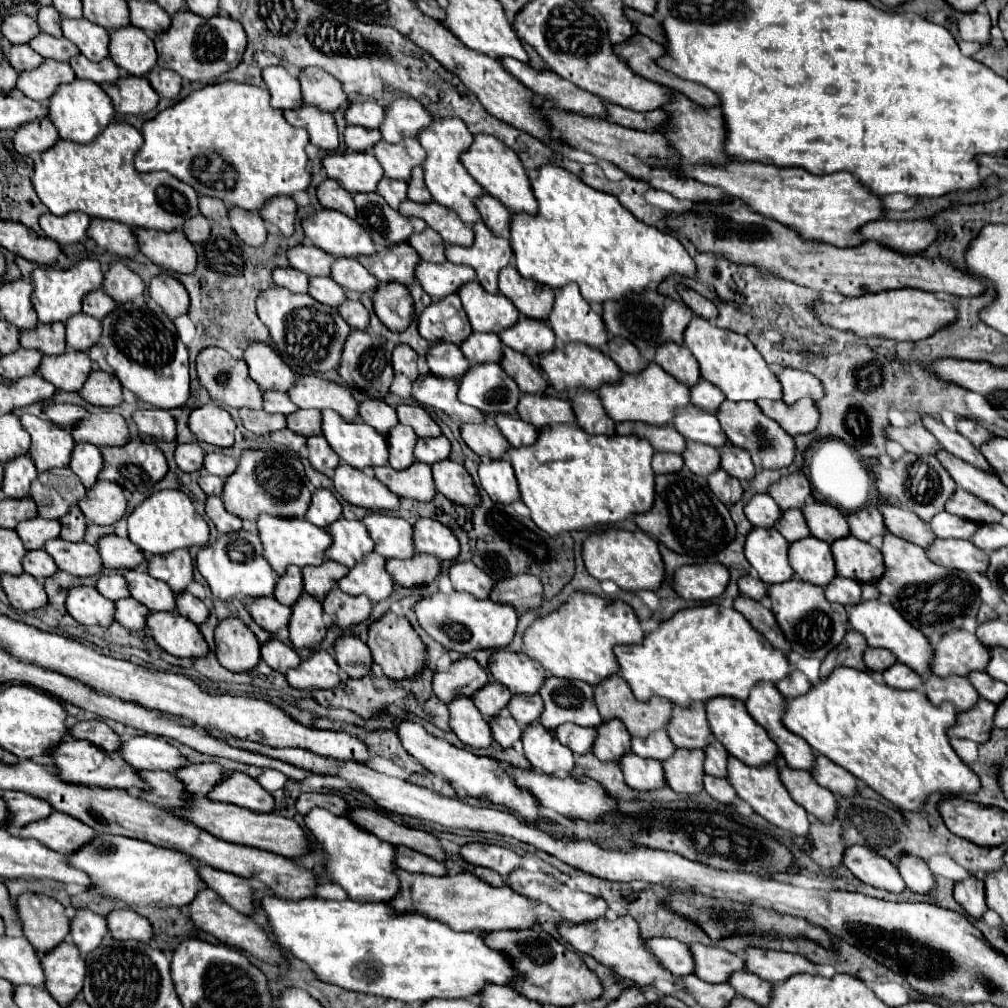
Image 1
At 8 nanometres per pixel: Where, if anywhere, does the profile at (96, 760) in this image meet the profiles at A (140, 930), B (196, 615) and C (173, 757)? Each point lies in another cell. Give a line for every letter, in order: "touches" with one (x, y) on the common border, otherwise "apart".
A: apart
B: apart
C: touches (126, 762)

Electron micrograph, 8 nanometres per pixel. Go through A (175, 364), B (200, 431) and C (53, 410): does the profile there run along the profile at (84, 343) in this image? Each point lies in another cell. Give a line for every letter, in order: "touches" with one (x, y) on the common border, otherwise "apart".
A: touches (100, 337)
B: apart
C: apart

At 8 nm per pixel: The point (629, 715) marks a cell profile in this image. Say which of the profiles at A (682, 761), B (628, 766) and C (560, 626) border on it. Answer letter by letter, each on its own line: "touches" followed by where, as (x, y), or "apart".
A: apart
B: apart
C: touches (606, 678)

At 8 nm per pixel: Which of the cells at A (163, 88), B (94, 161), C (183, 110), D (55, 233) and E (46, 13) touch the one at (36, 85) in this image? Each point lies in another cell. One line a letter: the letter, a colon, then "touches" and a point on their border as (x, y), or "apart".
A: apart
B: apart
C: apart
D: apart
E: apart

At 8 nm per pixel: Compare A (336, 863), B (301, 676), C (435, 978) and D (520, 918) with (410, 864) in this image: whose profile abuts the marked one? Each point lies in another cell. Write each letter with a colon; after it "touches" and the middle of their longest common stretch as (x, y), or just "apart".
A: touches (394, 856)
B: apart
C: apart
D: touches (421, 873)

